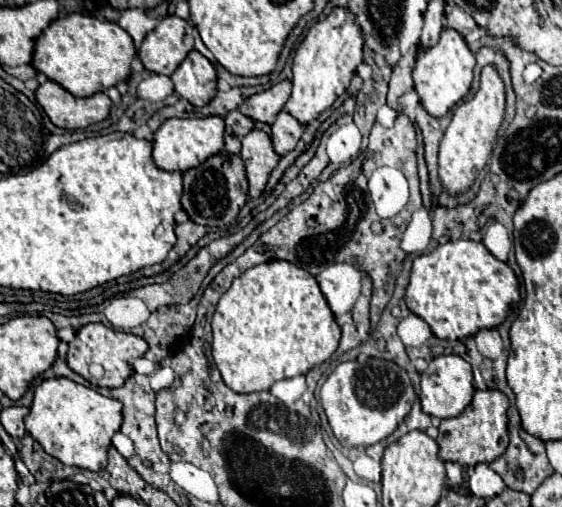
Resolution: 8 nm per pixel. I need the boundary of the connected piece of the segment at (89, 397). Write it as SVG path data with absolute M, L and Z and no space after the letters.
M46 379L34 391L30 415L24 419L26 431L56 457L60 463L88 471L102 471L108 461L108 447L112 435L120 429L122 407L120 401L110 399L70 379Z

